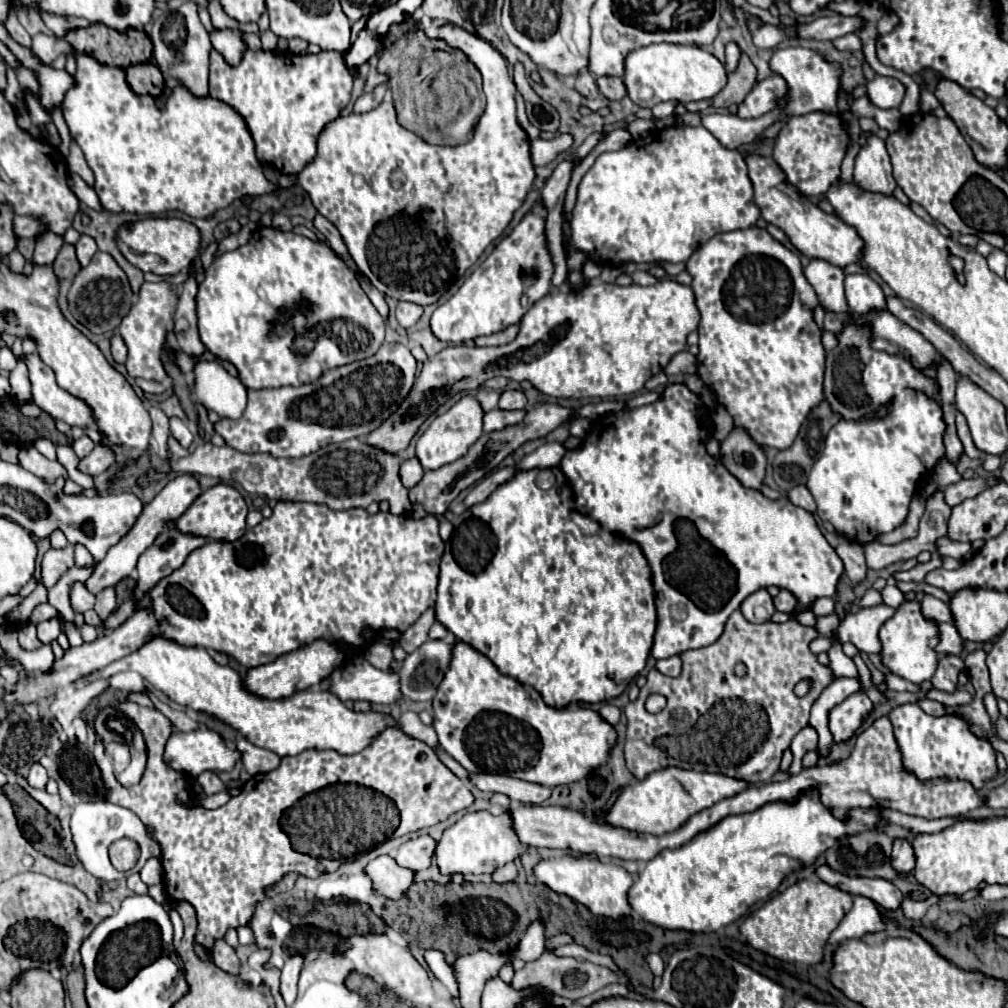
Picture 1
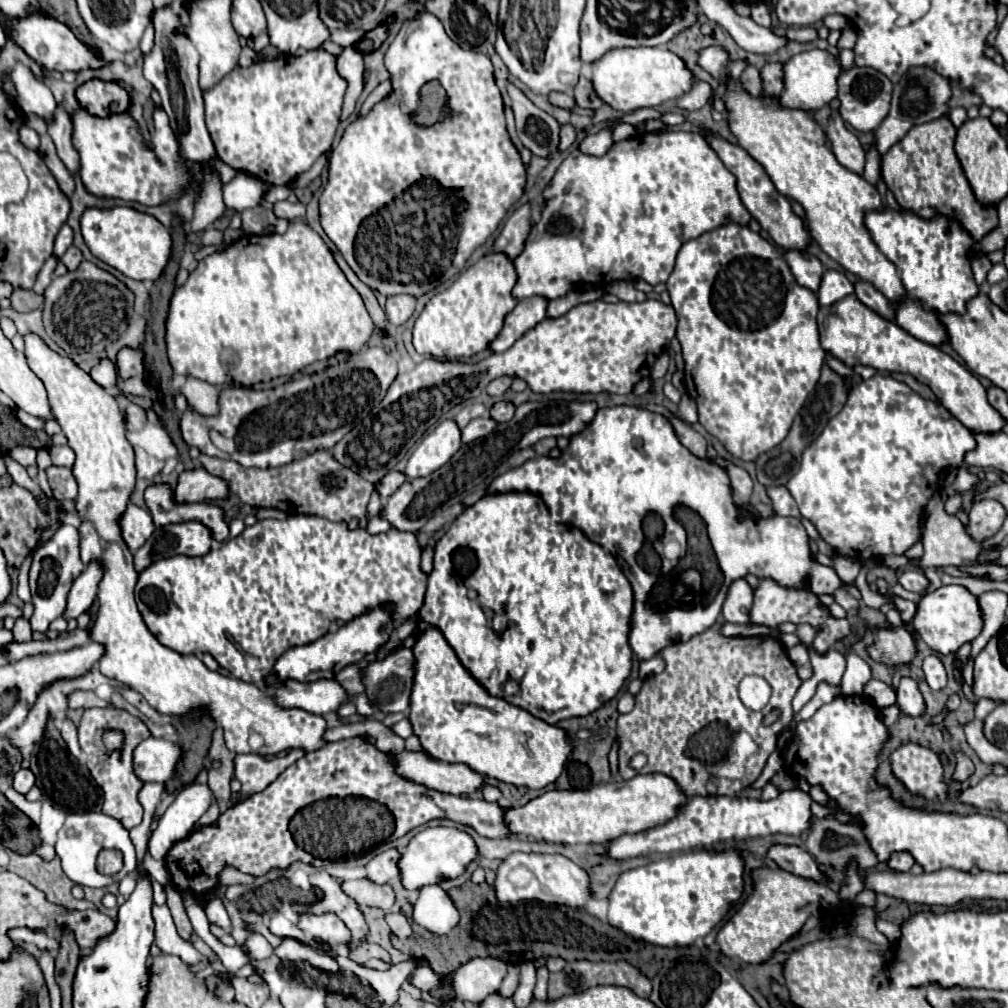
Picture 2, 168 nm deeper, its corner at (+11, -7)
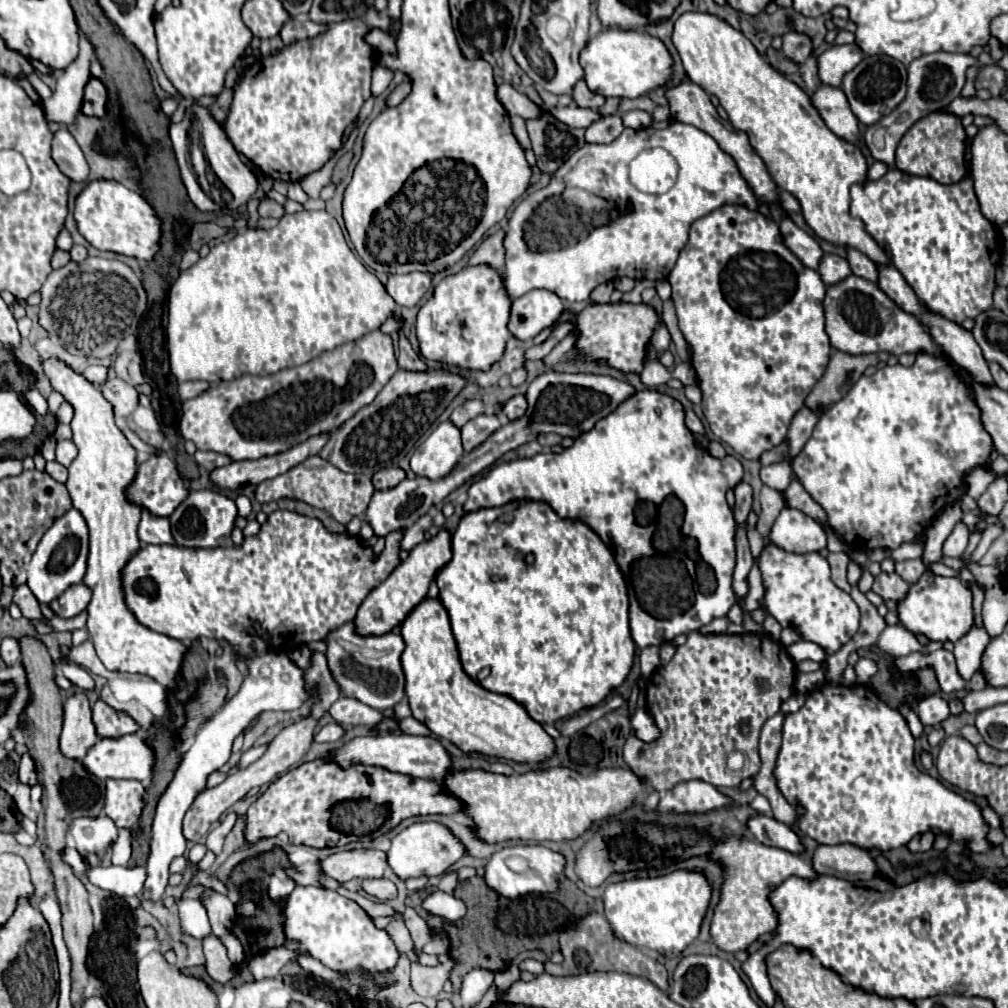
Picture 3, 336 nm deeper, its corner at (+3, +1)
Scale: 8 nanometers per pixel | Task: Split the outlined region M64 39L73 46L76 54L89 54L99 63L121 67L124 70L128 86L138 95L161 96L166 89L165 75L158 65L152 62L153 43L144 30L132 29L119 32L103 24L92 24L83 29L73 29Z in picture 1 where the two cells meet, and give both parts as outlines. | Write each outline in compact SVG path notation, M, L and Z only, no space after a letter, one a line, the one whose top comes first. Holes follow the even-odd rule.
M92 24L83 29L73 29L65 34L64 39L73 46L76 54L89 54L99 63L121 67L138 65L139 63L152 62L153 43L150 35L144 30L132 29L119 32L103 24Z
M154 62L139 63L124 69L128 86L138 95L161 96L166 89L165 75Z

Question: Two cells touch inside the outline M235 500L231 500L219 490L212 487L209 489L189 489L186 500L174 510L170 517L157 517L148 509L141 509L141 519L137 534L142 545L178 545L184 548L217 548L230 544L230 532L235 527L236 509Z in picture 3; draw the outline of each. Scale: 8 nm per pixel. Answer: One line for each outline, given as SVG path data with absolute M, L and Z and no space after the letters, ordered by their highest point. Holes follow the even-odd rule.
M214 487L198 491L189 489L186 500L169 517L175 545L184 548L212 549L230 544L230 532L235 527L236 516L238 516L236 507L235 500L227 498Z
M141 509L137 534L142 545L175 545L169 526L169 517L157 517L148 509Z

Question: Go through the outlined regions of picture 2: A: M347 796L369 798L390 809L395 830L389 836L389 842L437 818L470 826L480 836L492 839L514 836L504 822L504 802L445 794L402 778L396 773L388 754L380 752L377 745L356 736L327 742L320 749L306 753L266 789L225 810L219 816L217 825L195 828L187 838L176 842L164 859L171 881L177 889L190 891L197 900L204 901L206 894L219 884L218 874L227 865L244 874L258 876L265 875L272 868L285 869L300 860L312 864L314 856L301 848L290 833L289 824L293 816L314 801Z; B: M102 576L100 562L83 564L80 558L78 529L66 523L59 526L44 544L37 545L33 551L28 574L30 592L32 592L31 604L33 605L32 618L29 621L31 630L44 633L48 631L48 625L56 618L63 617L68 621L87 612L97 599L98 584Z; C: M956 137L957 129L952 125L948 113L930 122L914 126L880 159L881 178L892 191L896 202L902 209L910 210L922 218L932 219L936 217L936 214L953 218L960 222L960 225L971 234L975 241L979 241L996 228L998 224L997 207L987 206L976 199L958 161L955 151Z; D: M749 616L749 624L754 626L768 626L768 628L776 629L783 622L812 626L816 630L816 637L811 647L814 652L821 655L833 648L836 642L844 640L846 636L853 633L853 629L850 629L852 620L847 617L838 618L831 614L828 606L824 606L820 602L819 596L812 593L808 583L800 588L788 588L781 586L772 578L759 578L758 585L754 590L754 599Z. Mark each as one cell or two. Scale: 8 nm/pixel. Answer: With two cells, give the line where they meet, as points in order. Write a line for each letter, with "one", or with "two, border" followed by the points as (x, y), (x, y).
A: one
B: two, border (86, 565), (75, 578), (67, 592), (62, 616)
C: one
D: one

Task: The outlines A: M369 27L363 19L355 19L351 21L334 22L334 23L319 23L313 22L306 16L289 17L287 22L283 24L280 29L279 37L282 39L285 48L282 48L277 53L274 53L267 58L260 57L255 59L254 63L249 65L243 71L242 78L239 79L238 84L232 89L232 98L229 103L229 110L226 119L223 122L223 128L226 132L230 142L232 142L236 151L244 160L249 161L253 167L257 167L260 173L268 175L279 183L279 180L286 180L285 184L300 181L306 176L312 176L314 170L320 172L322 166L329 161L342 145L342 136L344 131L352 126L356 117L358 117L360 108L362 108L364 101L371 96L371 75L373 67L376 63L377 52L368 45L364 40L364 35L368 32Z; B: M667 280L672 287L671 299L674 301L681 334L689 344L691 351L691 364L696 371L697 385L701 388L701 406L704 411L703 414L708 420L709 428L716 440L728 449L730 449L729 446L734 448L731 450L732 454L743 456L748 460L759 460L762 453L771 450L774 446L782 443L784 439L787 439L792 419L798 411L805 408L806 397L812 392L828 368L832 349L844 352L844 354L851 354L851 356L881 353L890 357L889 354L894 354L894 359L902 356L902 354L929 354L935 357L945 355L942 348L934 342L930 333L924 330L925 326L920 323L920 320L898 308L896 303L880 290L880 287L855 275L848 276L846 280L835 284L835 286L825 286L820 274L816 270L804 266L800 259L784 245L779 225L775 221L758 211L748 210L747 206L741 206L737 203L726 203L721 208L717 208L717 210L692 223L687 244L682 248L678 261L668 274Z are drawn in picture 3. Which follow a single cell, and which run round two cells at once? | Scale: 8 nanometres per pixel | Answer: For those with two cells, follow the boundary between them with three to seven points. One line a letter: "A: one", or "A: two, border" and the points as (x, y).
A: two, border (327, 23), (325, 30), (314, 37), (298, 39), (285, 45)
B: two, border (827, 287), (822, 306), (824, 329), (832, 348)

